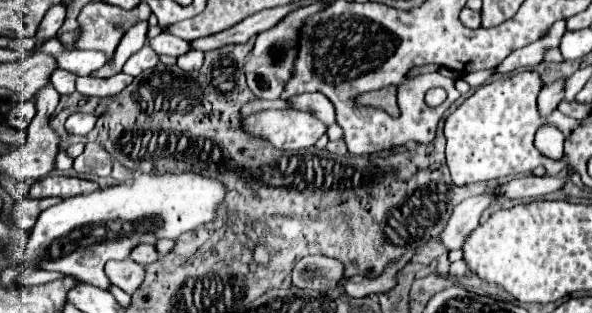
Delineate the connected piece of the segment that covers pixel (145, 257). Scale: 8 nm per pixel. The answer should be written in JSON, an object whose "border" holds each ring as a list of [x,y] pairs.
{"border":[[[138,245],[132,253],[130,253],[130,257],[132,257],[132,261],[136,261],[136,263],[140,263],[140,265],[150,265],[150,263],[154,263],[154,261],[158,261],[158,251],[152,247],[152,245]]]}

